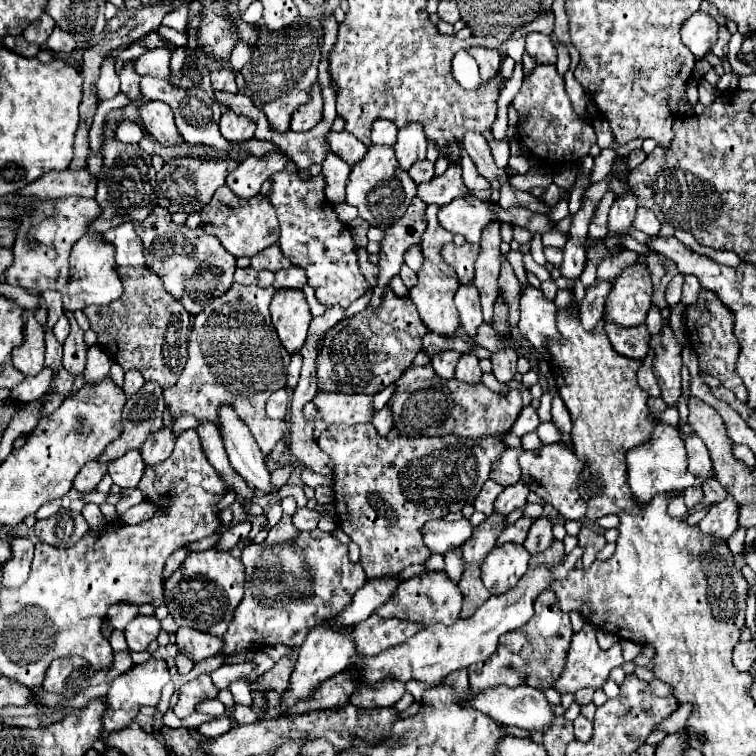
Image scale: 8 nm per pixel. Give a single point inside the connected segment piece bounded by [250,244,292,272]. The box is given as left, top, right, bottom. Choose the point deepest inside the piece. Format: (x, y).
(272, 259)

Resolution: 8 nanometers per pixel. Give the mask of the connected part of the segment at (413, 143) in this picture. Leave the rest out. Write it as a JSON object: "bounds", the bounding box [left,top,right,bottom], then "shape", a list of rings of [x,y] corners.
{"bounds":[394,124,428,172],"shape":[[[410,124],[398,130],[398,142],[394,146],[394,152],[402,170],[408,172],[414,162],[424,160],[426,148],[428,148],[428,140],[426,136],[422,136],[422,128],[418,128],[418,124]]]}

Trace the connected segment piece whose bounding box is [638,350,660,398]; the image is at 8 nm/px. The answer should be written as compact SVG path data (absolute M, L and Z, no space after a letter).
M650 350L648 356L642 360L642 366L638 370L638 384L642 390L648 392L648 396L652 398L658 398L660 396L660 386L658 386L658 380L652 372L652 358L654 358L654 352Z

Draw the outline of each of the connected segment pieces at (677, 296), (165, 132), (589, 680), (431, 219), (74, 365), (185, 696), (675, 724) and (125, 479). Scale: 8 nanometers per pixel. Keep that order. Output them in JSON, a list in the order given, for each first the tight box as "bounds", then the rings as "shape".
[{"bounds":[665,274,684,306],"shape":[[[682,274],[676,275],[668,284],[668,288],[665,291],[665,298],[669,306],[678,304],[682,296],[682,288],[684,279]]]},{"bounds":[140,102,184,148],"shape":[[[146,102],[140,106],[140,118],[146,124],[148,136],[152,136],[158,144],[168,148],[178,148],[184,140],[174,124],[174,116],[170,106],[164,102]]]},{"bounds":[552,624,624,694],"shape":[[[584,624],[582,630],[572,636],[572,642],[570,642],[570,648],[568,648],[568,654],[566,654],[566,666],[564,666],[562,674],[558,676],[558,680],[554,680],[552,686],[560,694],[566,694],[566,692],[576,694],[580,688],[598,690],[608,680],[610,670],[616,668],[616,666],[622,666],[622,662],[624,662],[624,658],[620,642],[607,650],[602,650],[596,642],[596,628],[590,628],[590,624]]]},{"bounds":[410,204,460,336],"shape":[[[430,204],[426,208],[426,220],[428,220],[428,228],[422,236],[422,254],[424,254],[424,266],[422,270],[418,272],[418,284],[410,290],[410,300],[414,302],[414,306],[418,308],[418,314],[422,318],[422,322],[426,324],[426,328],[434,334],[440,334],[440,336],[454,336],[458,326],[460,326],[460,320],[458,320],[458,312],[456,312],[456,306],[454,306],[454,294],[460,286],[458,282],[458,276],[454,276],[454,270],[448,266],[448,264],[442,264],[442,258],[438,256],[440,252],[440,244],[446,244],[446,242],[452,242],[452,232],[444,230],[436,218],[440,206],[436,204]]]},{"bounds":[62,310,88,376],"shape":[[[68,310],[68,312],[64,312],[64,314],[68,316],[72,330],[70,330],[70,334],[68,334],[66,342],[64,342],[64,360],[62,360],[62,366],[64,366],[64,370],[66,370],[68,374],[78,376],[80,372],[84,372],[88,348],[86,348],[86,344],[84,344],[84,332],[80,330],[80,326],[78,326],[76,320],[74,320],[74,312]]]},{"bounds":[172,674,218,718],"shape":[[[202,674],[196,680],[186,682],[178,690],[178,704],[172,710],[174,710],[174,714],[178,718],[186,718],[186,716],[190,716],[196,710],[196,704],[198,702],[202,702],[206,698],[216,698],[216,694],[218,694],[218,690],[212,684],[210,676],[208,674]]]},{"bounds":[654,704,690,736],"shape":[[[680,704],[678,710],[676,710],[670,718],[662,720],[660,724],[656,724],[654,730],[662,730],[666,736],[668,736],[668,734],[674,734],[674,732],[678,732],[680,728],[684,728],[688,716],[690,716],[690,706],[688,706],[688,704]]]},{"bounds":[108,450,144,490],"shape":[[[138,450],[128,452],[128,456],[122,456],[122,460],[116,460],[114,464],[110,464],[108,474],[112,476],[114,484],[128,490],[128,488],[136,488],[142,474],[144,474],[144,464],[142,464],[142,456]]]}]

